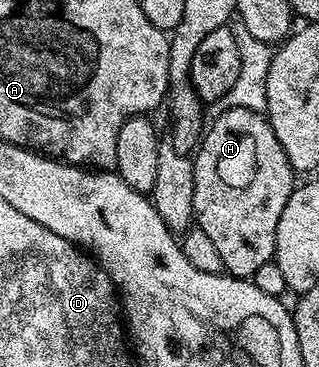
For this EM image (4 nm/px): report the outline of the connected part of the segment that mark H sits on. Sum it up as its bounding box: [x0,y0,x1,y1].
[192,109,295,278]

